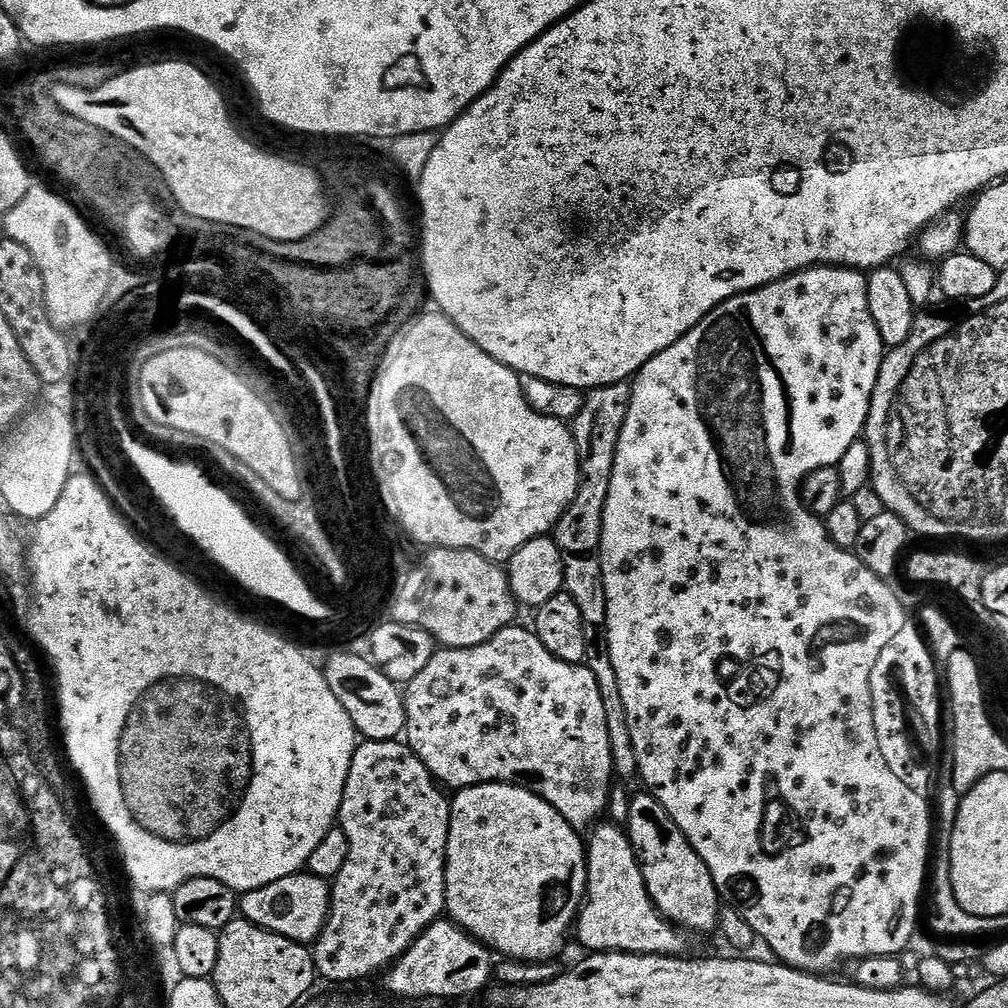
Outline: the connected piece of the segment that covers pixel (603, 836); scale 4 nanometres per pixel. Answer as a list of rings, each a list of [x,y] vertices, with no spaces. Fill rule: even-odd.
[[[600,822],[586,840],[588,891],[574,925],[574,936],[589,953],[629,952],[639,956],[683,957],[689,937],[664,919],[646,890],[632,841],[621,825]]]

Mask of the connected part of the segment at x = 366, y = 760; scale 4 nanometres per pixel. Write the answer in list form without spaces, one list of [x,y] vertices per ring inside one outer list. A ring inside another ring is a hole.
[[[364,740],[357,743],[356,753],[350,762],[350,774],[346,778],[346,790],[342,794],[342,806],[338,817],[338,826],[346,834],[348,853],[346,863],[342,870],[338,870],[336,879],[331,881],[330,891],[332,893],[332,904],[328,907],[328,917],[320,937],[314,941],[314,955],[316,958],[316,970],[321,977],[324,976],[332,984],[348,984],[351,980],[364,980],[367,976],[383,973],[392,967],[394,961],[410,946],[419,936],[430,927],[434,921],[445,915],[444,899],[446,898],[446,850],[448,849],[448,823],[452,817],[449,797],[443,796],[441,785],[437,783],[428,767],[412,753],[407,743],[400,740]]]

